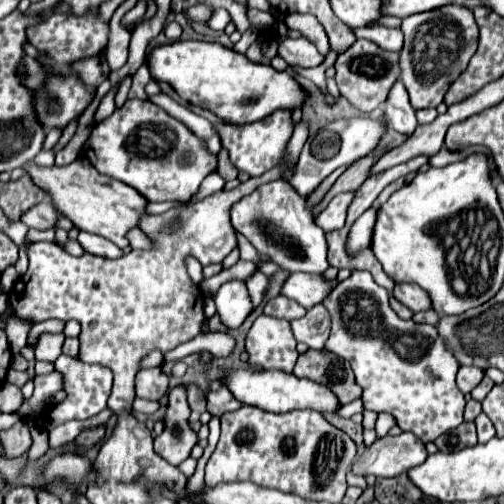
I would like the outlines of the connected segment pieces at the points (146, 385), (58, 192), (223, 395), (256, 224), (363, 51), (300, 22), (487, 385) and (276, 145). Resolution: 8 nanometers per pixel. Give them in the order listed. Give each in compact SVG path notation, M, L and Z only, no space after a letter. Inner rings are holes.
M161 367L139 371L137 375L137 397L141 399L159 399L163 393L167 393L167 375L161 371Z
M79 157L71 165L65 165L65 167L57 167L57 165L39 167L35 163L29 163L25 171L31 177L31 181L41 191L45 191L53 207L63 217L73 221L75 227L109 239L111 243L121 247L125 253L129 251L129 241L125 235L131 227L137 227L139 215L145 213L145 205L147 205L147 201L143 199L143 195L139 195L139 191L135 191L133 187L113 177L101 175L99 171L95 171L95 167L85 157Z
M219 387L217 391L207 393L207 411L213 417L219 417L219 415L233 411L233 409L239 409L239 407L241 407L241 403L225 387Z
M285 179L265 183L263 187L257 187L257 191L247 195L247 199L235 203L235 207L231 209L231 223L235 231L251 241L259 255L269 255L271 261L281 265L285 271L323 273L329 267L325 233L311 219L311 211L309 207L305 207L305 199L299 199L299 195L291 191Z
M357 39L355 47L351 47L351 51L345 51L343 55L337 57L335 61L335 81L339 85L341 95L359 111L369 113L377 107L381 107L393 87L393 83L399 79L401 75L401 67L399 67L399 53L391 53L381 49L379 45L375 45L369 39Z
M289 13L285 17L285 25L289 29L297 29L303 33L303 37L307 37L319 51L323 51L323 55L329 53L327 47L327 35L323 35L323 27L319 27L319 21L313 15L303 15L303 13Z
M485 377L485 379L471 391L471 397L477 399L477 401L483 401L483 399L487 397L487 393L493 389L493 385L495 385L495 383L493 383L489 377Z
M277 109L269 117L257 123L251 123L247 127L235 127L225 123L217 123L215 127L221 135L223 147L229 151L229 157L239 167L239 171L245 171L251 177L257 177L267 169L275 167L275 163L281 163L283 151L287 147L287 139L291 139L291 133L293 133L293 119L291 119L291 111Z

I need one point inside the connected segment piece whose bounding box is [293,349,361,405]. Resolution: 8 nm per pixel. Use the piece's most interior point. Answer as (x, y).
(323, 367)

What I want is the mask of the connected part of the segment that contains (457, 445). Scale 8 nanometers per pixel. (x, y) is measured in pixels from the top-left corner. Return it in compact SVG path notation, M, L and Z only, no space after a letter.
M467 421L461 423L459 427L443 433L439 439L435 439L435 445L439 447L439 451L443 453L451 453L451 451L461 451L465 447L471 447L477 443L477 433L475 433L475 423Z

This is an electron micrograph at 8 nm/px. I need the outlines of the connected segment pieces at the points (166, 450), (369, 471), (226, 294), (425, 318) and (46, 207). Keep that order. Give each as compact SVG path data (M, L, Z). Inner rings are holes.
M175 387L169 391L169 405L163 419L165 429L155 437L155 451L173 465L183 463L197 445L197 431L189 427L189 413L185 389Z
M401 433L397 437L385 435L375 441L355 463L355 475L375 475L375 477L395 477L411 467L421 465L427 459L425 445L411 433Z
M229 281L215 295L217 313L227 329L238 328L251 313L251 299L243 281Z
M419 311L411 317L415 323L429 323L429 325L437 325L439 323L439 315L435 311Z
M41 201L37 205L33 205L31 209L27 209L23 215L21 215L21 221L27 225L27 227L33 227L33 229L55 229L55 221L59 219L61 215L47 203L47 201Z

